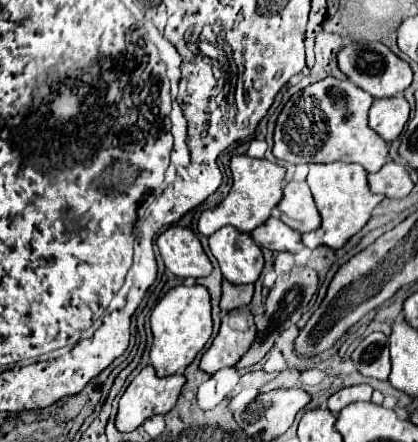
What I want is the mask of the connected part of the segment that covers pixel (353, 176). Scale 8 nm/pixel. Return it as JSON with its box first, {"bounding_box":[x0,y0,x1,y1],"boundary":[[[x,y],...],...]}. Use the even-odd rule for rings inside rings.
{"bounding_box":[302,163,384,249],"boundary":[[[312,163],[308,173],[308,187],[322,215],[322,225],[316,231],[302,235],[302,241],[308,249],[316,249],[320,245],[330,249],[344,247],[346,241],[368,223],[372,209],[384,199],[384,195],[374,195],[370,191],[364,167],[354,163]]]}

